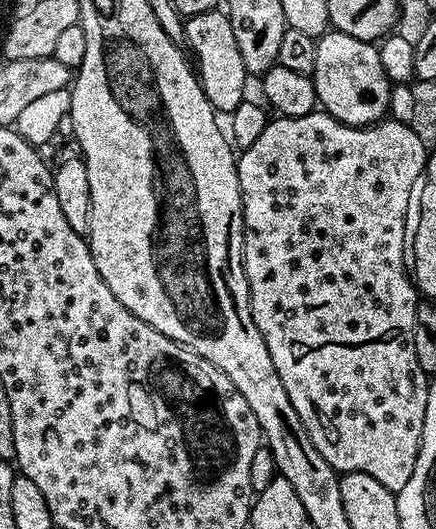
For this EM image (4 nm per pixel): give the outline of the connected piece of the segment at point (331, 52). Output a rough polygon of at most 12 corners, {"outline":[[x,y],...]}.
{"outline":[[332,29],[311,78],[320,110],[369,127],[388,116],[377,47]]}

